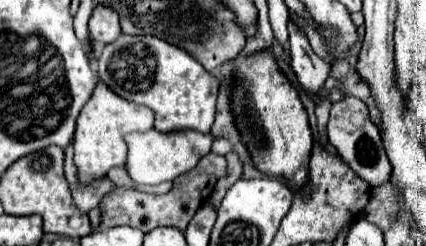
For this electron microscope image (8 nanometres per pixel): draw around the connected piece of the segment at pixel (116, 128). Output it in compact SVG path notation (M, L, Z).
M99 82L87 100L87 104L81 108L81 114L77 118L75 128L75 166L79 168L79 182L89 184L97 178L103 178L111 168L123 166L127 160L127 144L125 134L129 132L145 132L153 128L153 112L147 106L131 104L111 92L103 82Z

